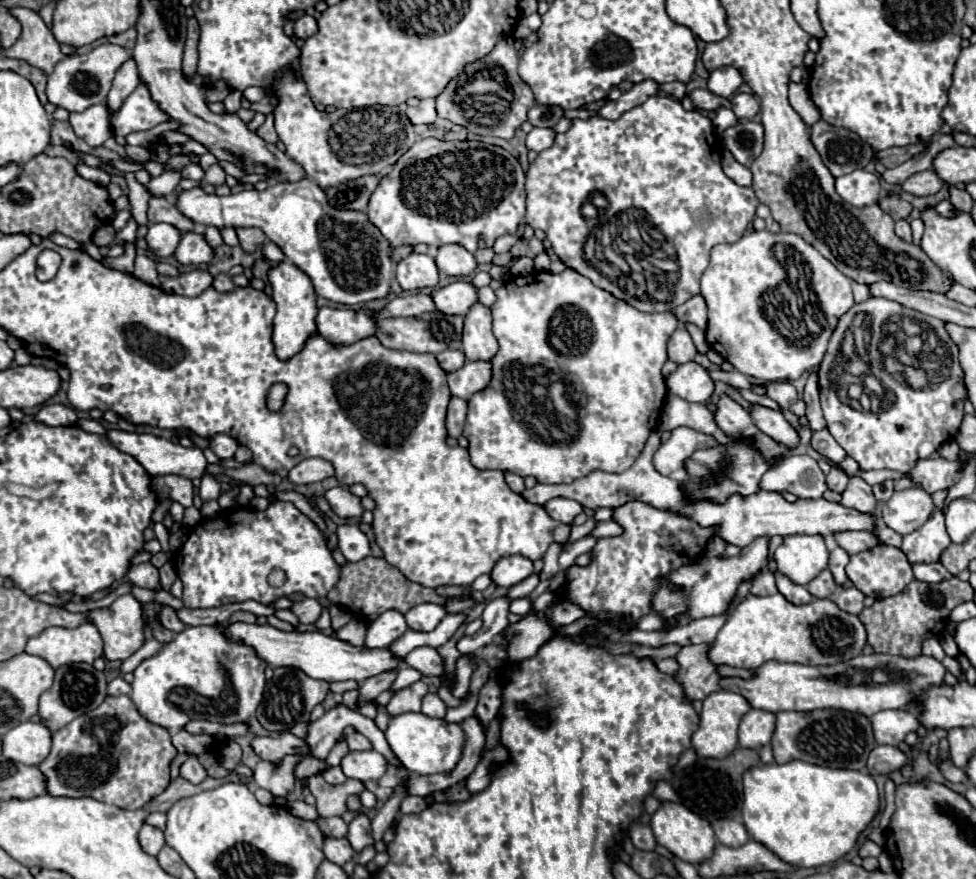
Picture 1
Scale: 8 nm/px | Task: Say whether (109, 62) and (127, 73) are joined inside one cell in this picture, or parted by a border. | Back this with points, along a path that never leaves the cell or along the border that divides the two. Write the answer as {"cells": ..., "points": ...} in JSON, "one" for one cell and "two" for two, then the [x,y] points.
{"cells":"two","points":[[106,104],[107,96],[112,88],[118,67],[131,56]]}

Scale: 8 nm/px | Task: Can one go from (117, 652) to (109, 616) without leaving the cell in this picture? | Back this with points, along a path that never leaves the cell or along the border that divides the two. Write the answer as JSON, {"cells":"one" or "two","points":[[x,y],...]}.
{"cells":"one","points":[[117,647]]}

